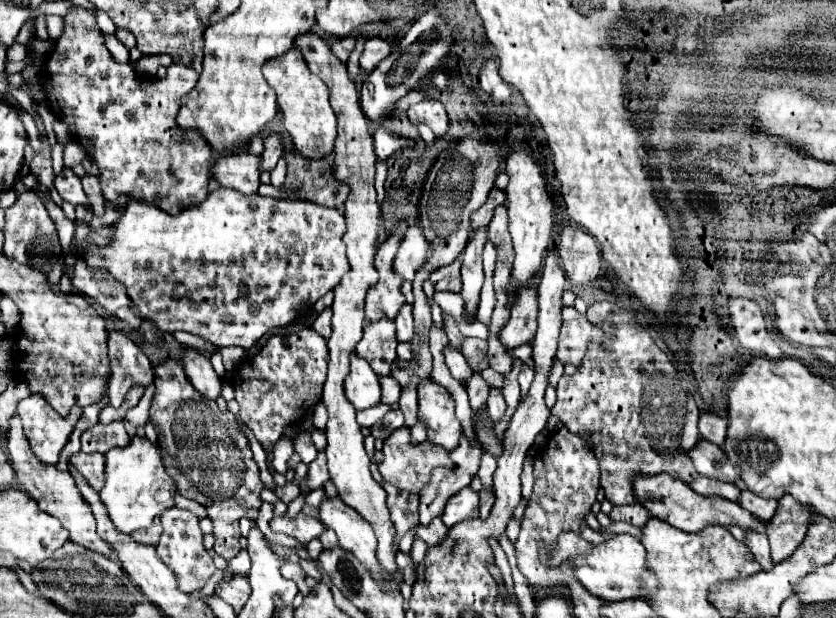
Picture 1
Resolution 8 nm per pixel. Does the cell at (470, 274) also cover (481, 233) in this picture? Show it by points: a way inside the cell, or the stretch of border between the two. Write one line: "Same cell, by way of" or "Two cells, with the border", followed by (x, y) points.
Same cell, by way of (475, 276)

